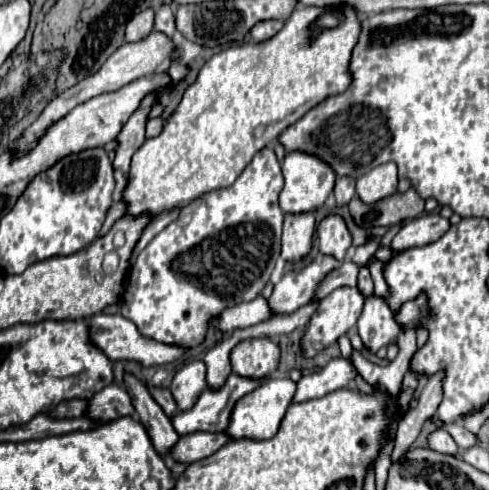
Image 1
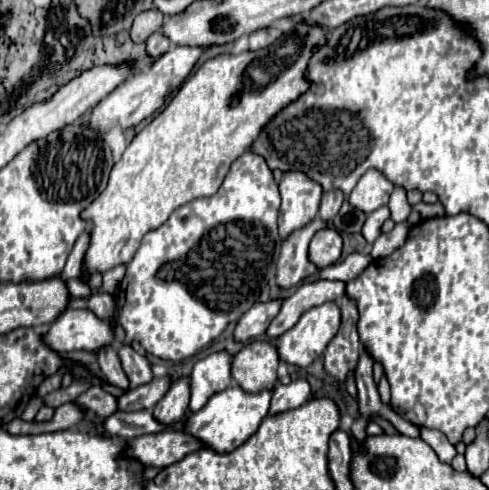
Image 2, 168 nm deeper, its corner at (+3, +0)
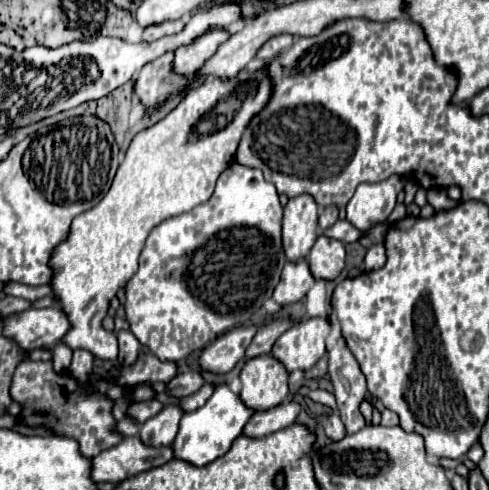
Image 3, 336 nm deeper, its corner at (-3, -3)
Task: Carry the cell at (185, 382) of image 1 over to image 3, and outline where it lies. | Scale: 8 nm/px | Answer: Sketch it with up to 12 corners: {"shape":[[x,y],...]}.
{"shape":[[164,404],[140,426],[144,444],[172,444],[184,410]]}

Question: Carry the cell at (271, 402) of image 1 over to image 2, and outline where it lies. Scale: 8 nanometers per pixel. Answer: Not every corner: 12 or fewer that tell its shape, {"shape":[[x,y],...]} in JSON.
{"shape":[[270,391],[214,393],[184,423],[216,453],[240,447],[270,409]]}

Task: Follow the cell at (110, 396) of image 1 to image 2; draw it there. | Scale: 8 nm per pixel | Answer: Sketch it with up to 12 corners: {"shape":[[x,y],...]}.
{"shape":[[154,377],[118,399],[120,411],[152,409],[170,389]]}

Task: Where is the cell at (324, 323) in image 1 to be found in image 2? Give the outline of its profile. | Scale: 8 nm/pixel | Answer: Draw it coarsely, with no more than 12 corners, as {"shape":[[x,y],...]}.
{"shape":[[336,303],[306,311],[278,337],[282,361],[308,367],[340,327]]}

